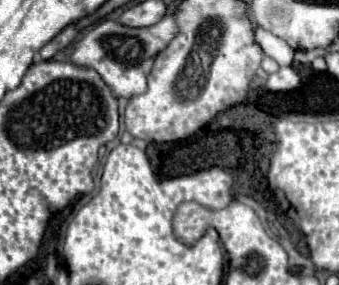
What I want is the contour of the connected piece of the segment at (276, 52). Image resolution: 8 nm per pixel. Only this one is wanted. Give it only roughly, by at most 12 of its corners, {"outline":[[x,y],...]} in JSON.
{"outline":[[262,28],[254,40],[262,52],[280,66],[290,66],[294,50]]}

